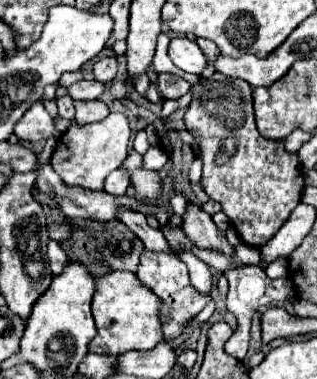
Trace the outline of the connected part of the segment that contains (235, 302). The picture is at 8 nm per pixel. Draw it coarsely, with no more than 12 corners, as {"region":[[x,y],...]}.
{"region":[[233,266],[227,310],[237,330],[225,352],[243,360],[253,314],[295,294],[289,278],[267,278],[259,266]]}

